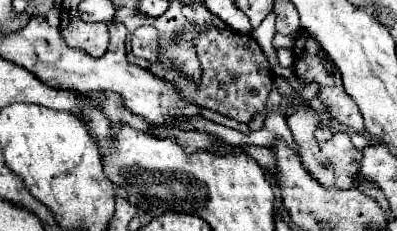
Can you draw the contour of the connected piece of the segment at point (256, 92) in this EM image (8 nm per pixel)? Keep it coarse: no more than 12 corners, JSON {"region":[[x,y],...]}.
{"region":[[139,27],[133,55],[205,109],[249,123],[273,71],[251,35],[193,29],[201,83],[165,67],[159,31]]}

